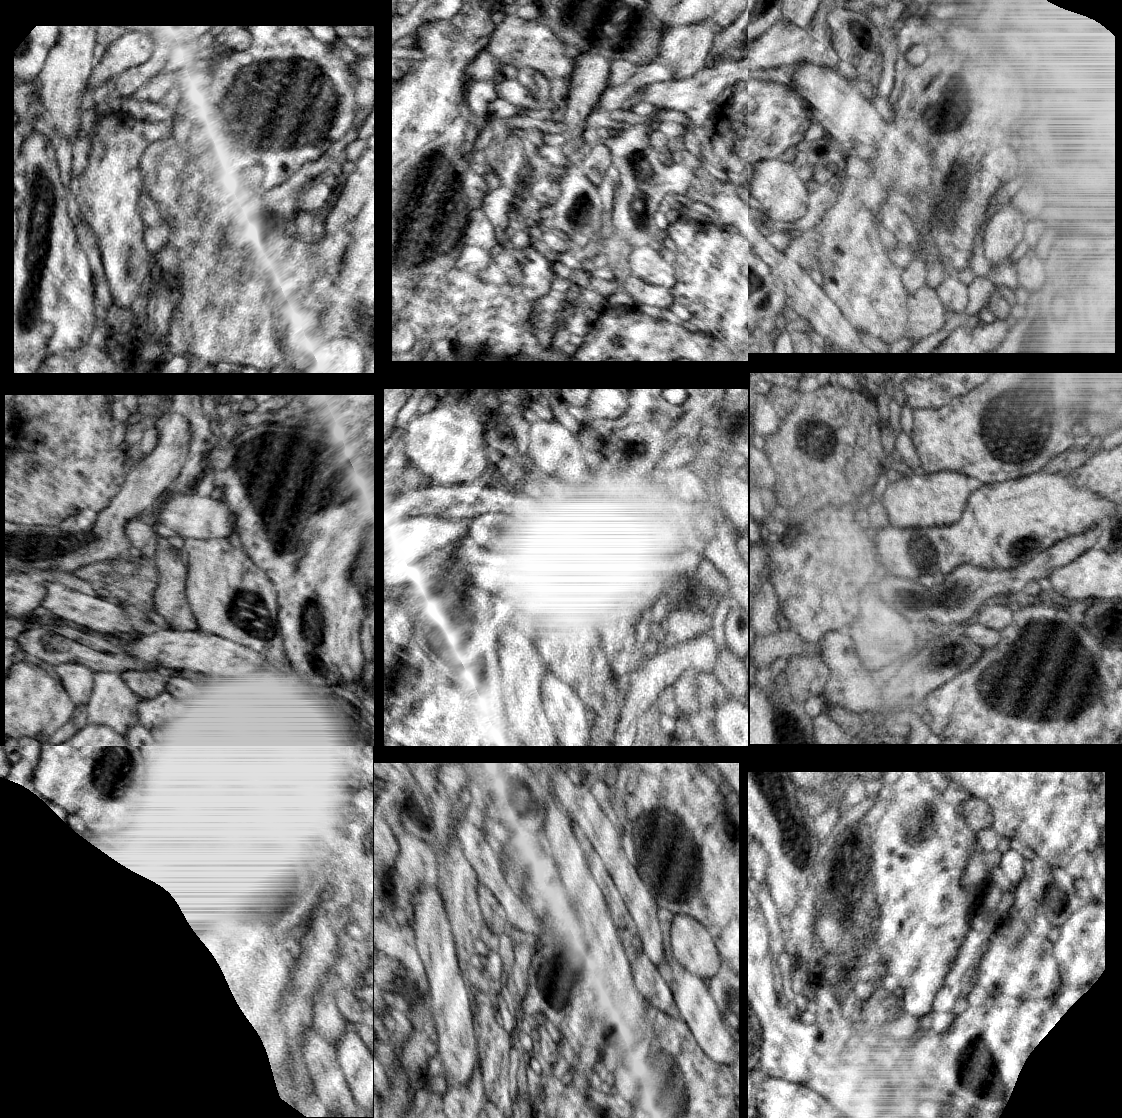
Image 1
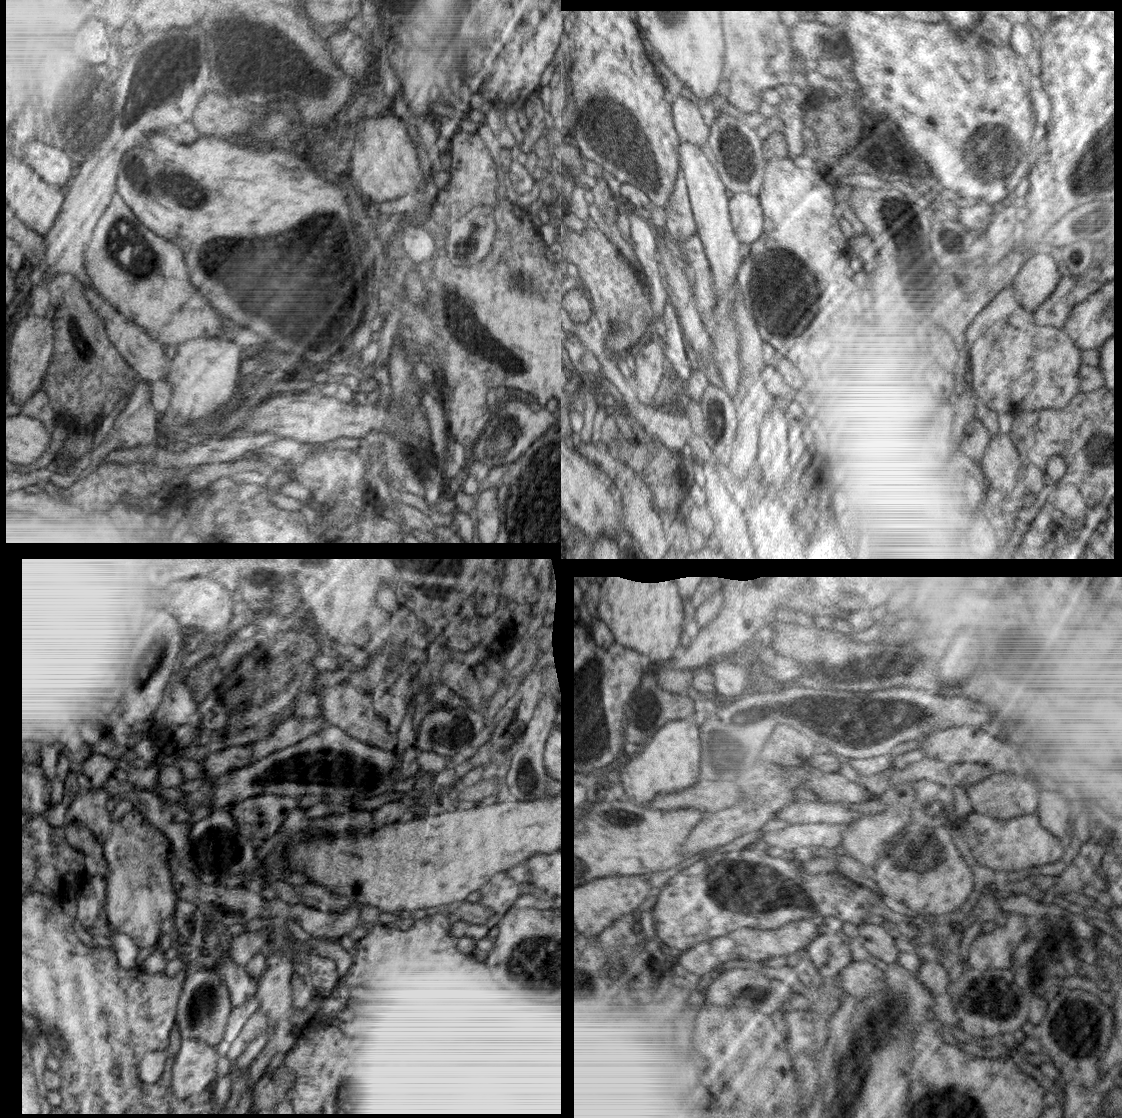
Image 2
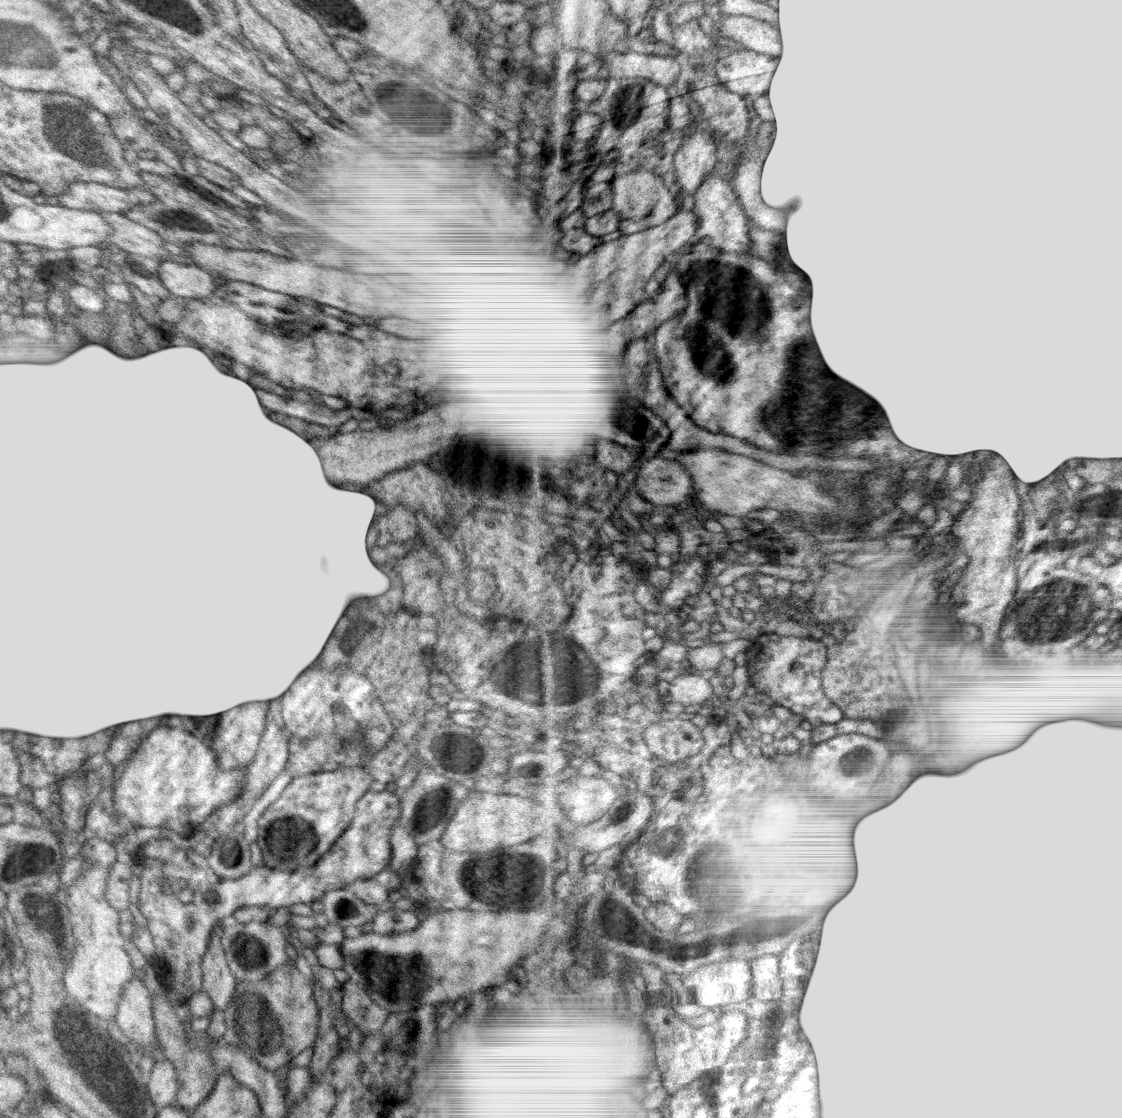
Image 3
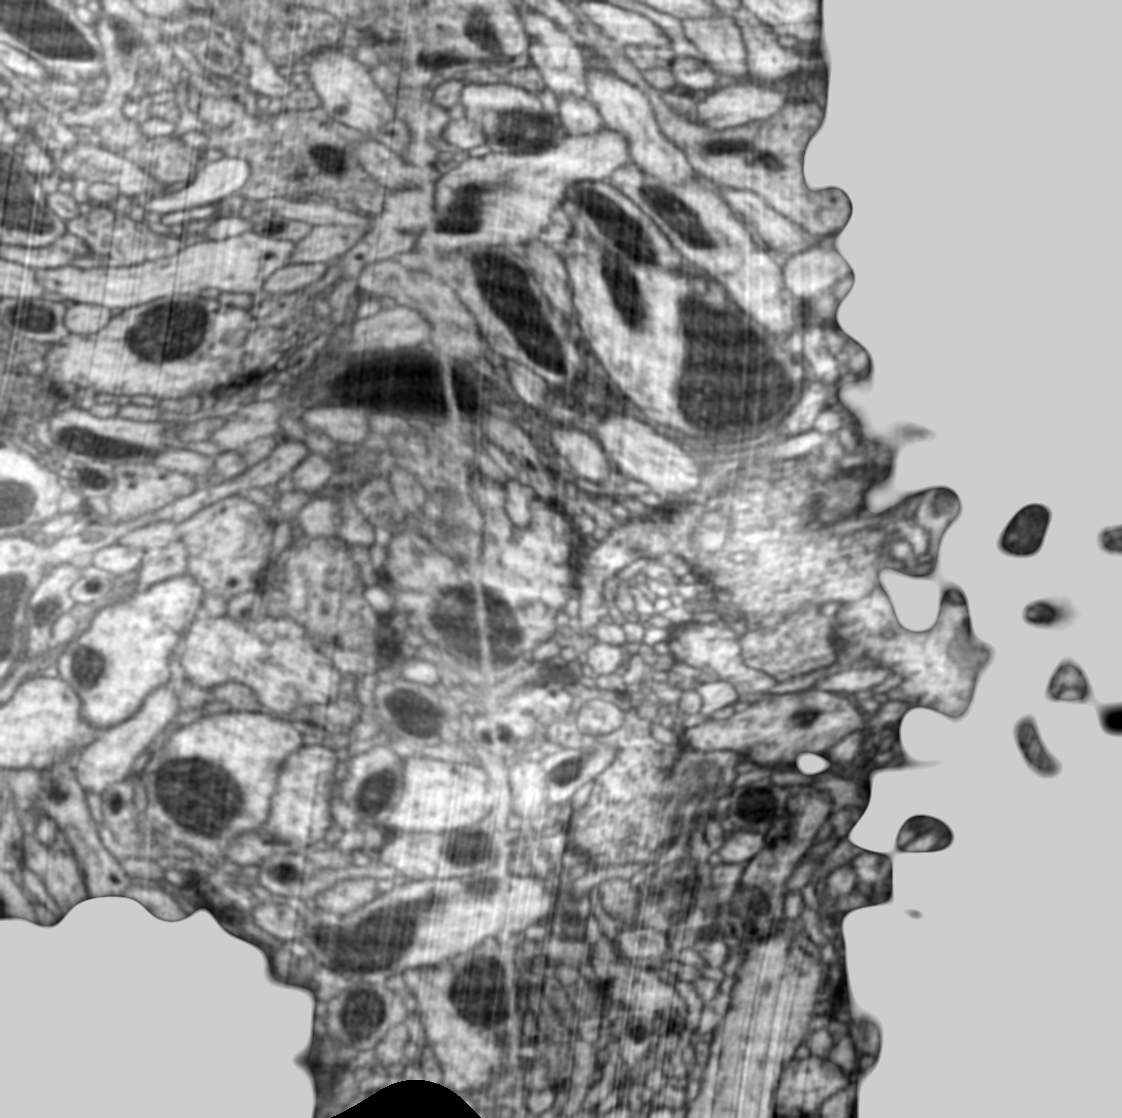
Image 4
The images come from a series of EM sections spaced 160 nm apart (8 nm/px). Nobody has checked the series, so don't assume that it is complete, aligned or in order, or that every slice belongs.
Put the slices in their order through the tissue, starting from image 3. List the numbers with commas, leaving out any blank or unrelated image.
3, 4, 2, 1

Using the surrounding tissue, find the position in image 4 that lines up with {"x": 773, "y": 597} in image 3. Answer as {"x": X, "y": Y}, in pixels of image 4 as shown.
{"x": 692, "y": 583}

